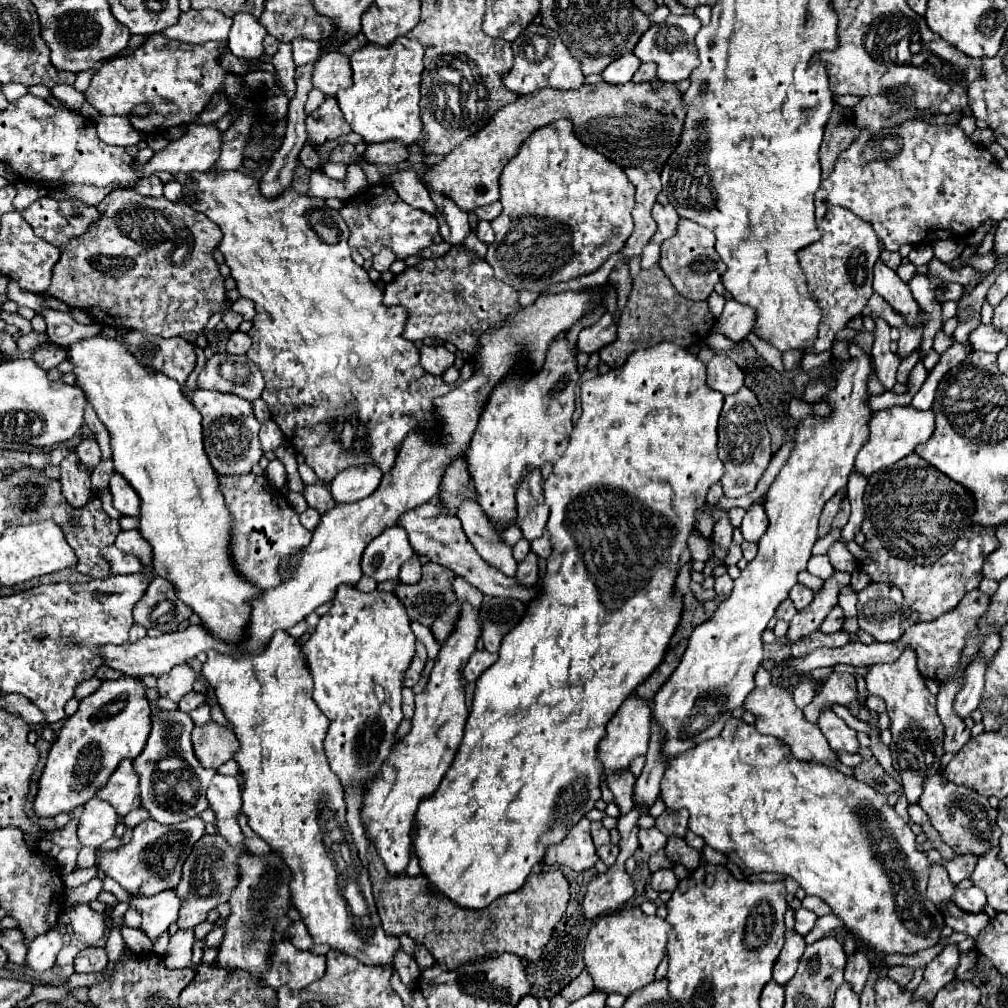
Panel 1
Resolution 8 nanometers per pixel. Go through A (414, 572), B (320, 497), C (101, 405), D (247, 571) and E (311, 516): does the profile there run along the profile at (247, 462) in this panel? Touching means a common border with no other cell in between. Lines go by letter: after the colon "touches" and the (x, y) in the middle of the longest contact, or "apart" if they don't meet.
A: apart
B: apart
C: touches (202, 435)
D: touches (234, 474)
E: apart

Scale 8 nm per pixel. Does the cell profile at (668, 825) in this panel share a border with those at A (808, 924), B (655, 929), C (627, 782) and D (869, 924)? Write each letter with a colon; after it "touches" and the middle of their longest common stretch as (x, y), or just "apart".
A: apart
B: apart
C: apart
D: touches (677, 813)

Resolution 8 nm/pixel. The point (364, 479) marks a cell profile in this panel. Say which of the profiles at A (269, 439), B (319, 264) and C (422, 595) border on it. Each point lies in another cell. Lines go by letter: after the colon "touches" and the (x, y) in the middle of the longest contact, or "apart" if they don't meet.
A: apart
B: touches (357, 465)
C: apart

